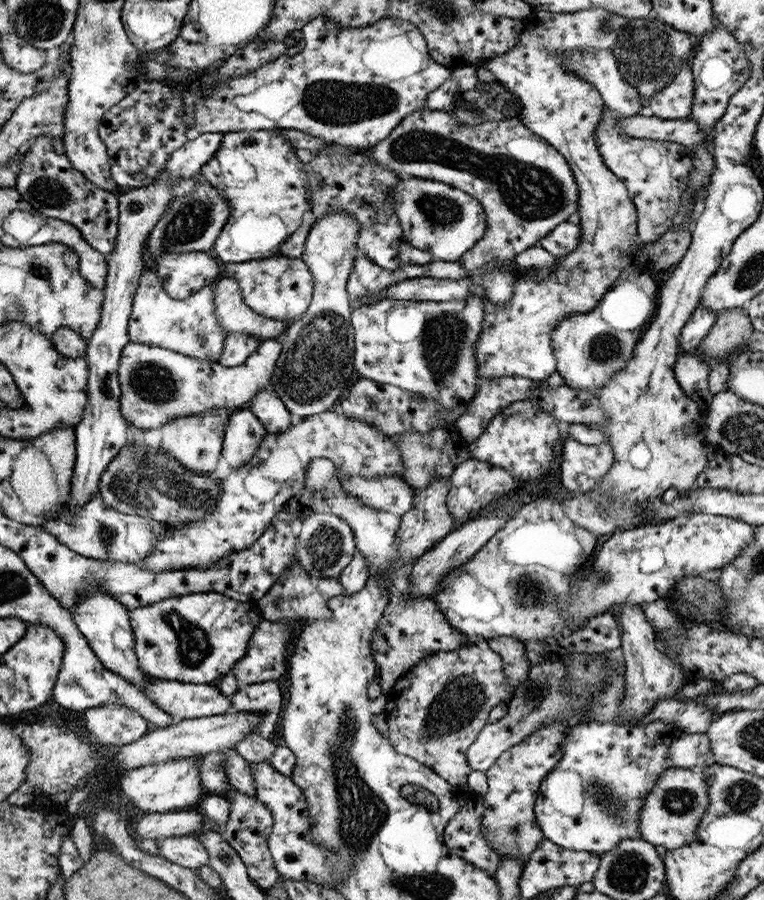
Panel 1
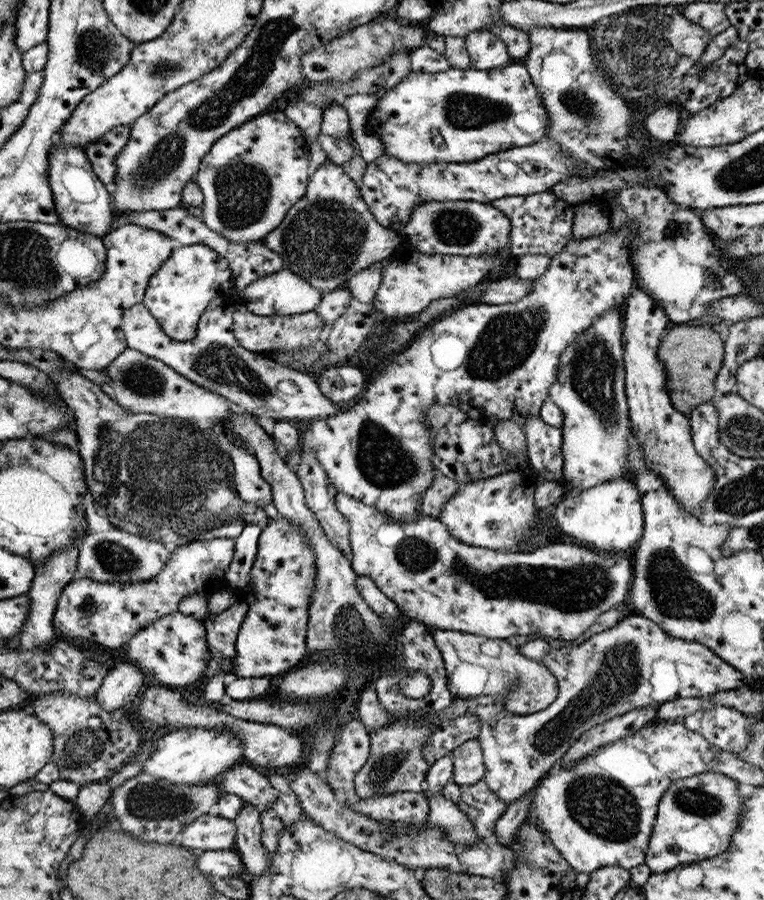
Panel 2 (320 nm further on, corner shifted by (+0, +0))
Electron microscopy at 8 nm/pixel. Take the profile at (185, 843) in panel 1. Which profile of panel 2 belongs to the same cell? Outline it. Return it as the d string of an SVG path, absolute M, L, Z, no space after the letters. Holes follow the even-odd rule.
M235 850L198 852L200 870L206 874L214 874L214 878L238 877L242 872L243 862Z

